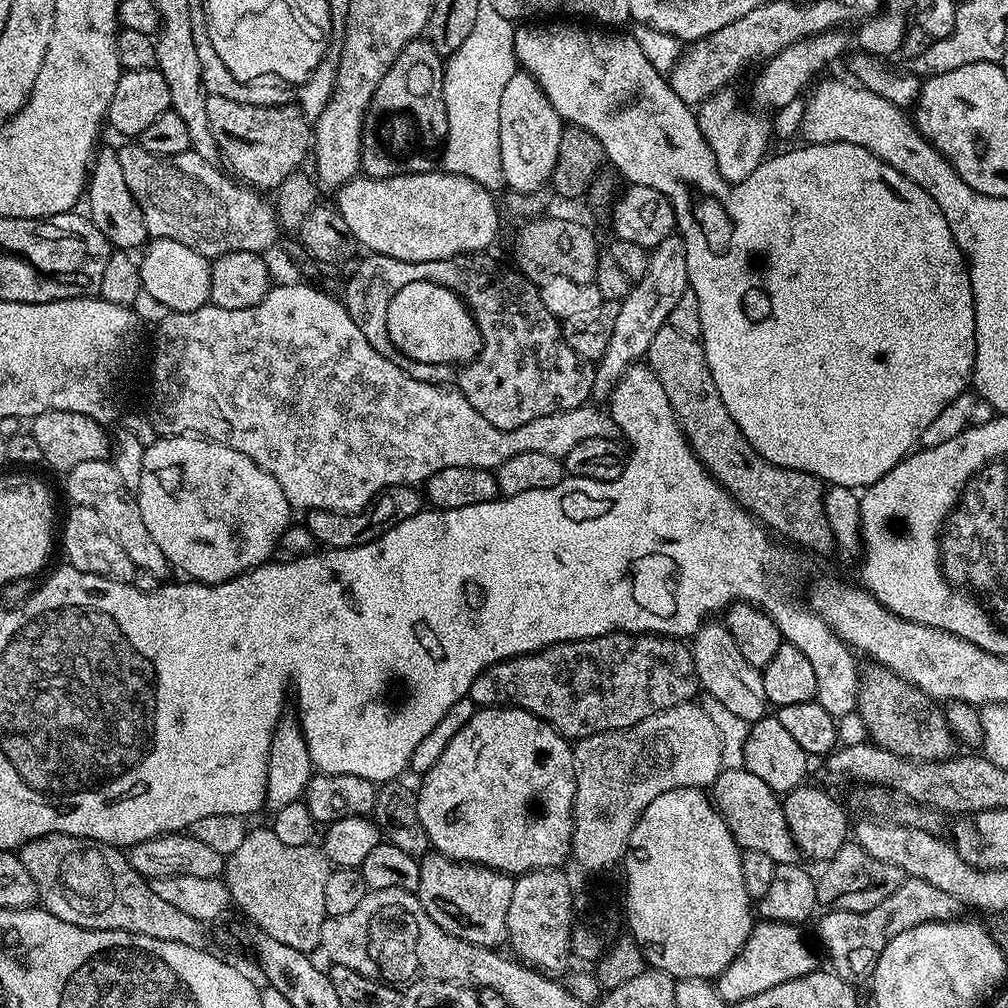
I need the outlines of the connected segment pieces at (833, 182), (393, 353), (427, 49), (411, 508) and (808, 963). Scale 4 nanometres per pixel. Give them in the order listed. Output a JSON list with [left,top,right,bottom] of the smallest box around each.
[[513,22,976,490],[342,251,509,384],[360,38,447,180],[306,484,422,548],[715,920,817,1006]]

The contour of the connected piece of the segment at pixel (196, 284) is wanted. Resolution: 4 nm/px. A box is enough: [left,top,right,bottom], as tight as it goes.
[138,238,212,312]

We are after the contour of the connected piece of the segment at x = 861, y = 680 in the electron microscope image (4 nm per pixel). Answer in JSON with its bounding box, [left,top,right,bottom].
[856,662,954,760]

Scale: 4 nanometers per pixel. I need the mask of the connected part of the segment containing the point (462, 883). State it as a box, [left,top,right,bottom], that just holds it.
[416,851,514,948]

